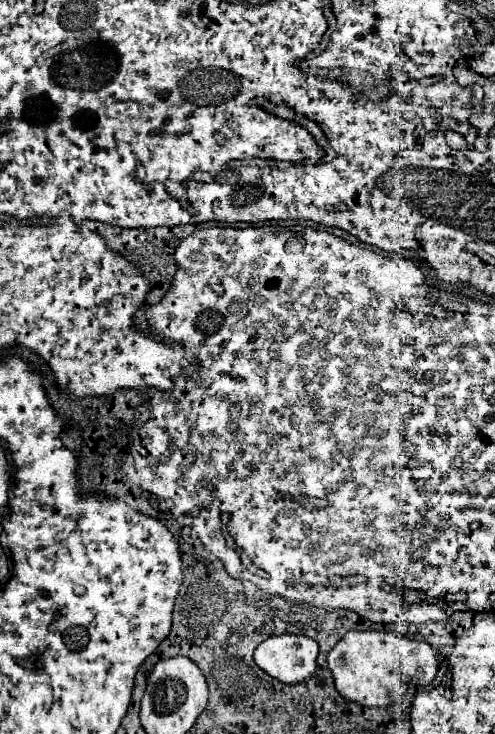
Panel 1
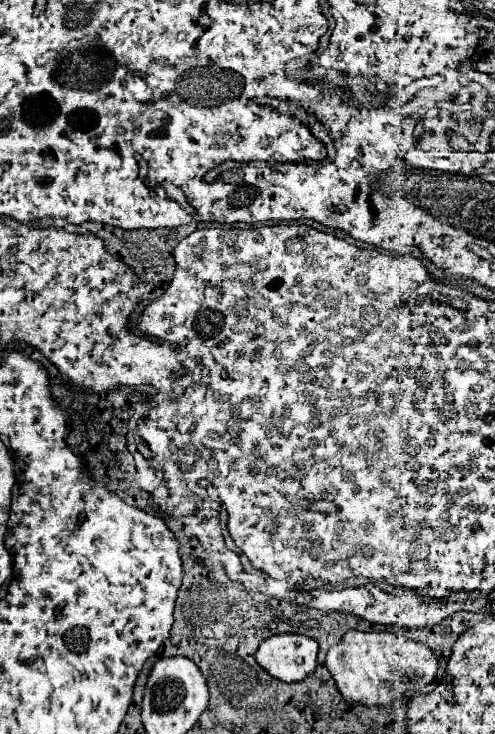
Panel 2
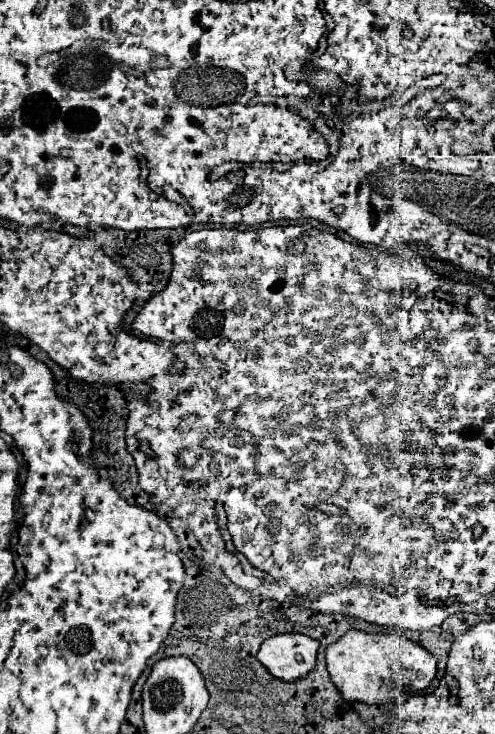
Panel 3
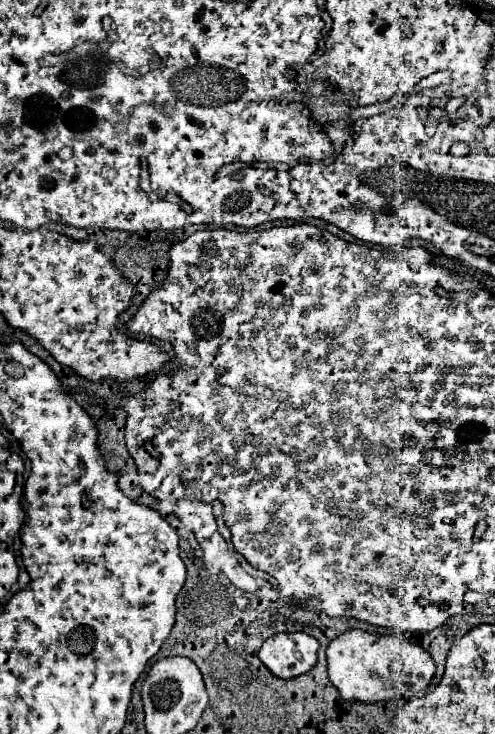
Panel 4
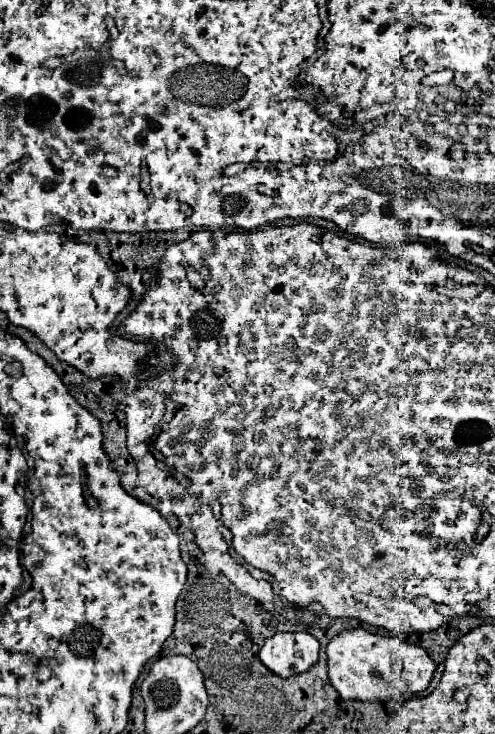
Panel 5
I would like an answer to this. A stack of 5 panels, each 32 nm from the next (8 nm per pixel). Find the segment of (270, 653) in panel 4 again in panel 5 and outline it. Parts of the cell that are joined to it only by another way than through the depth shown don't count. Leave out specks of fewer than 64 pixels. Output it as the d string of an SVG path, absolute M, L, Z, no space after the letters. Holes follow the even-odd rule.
M306 632L274 634L258 652L262 664L280 678L306 672L318 660L318 640Z

